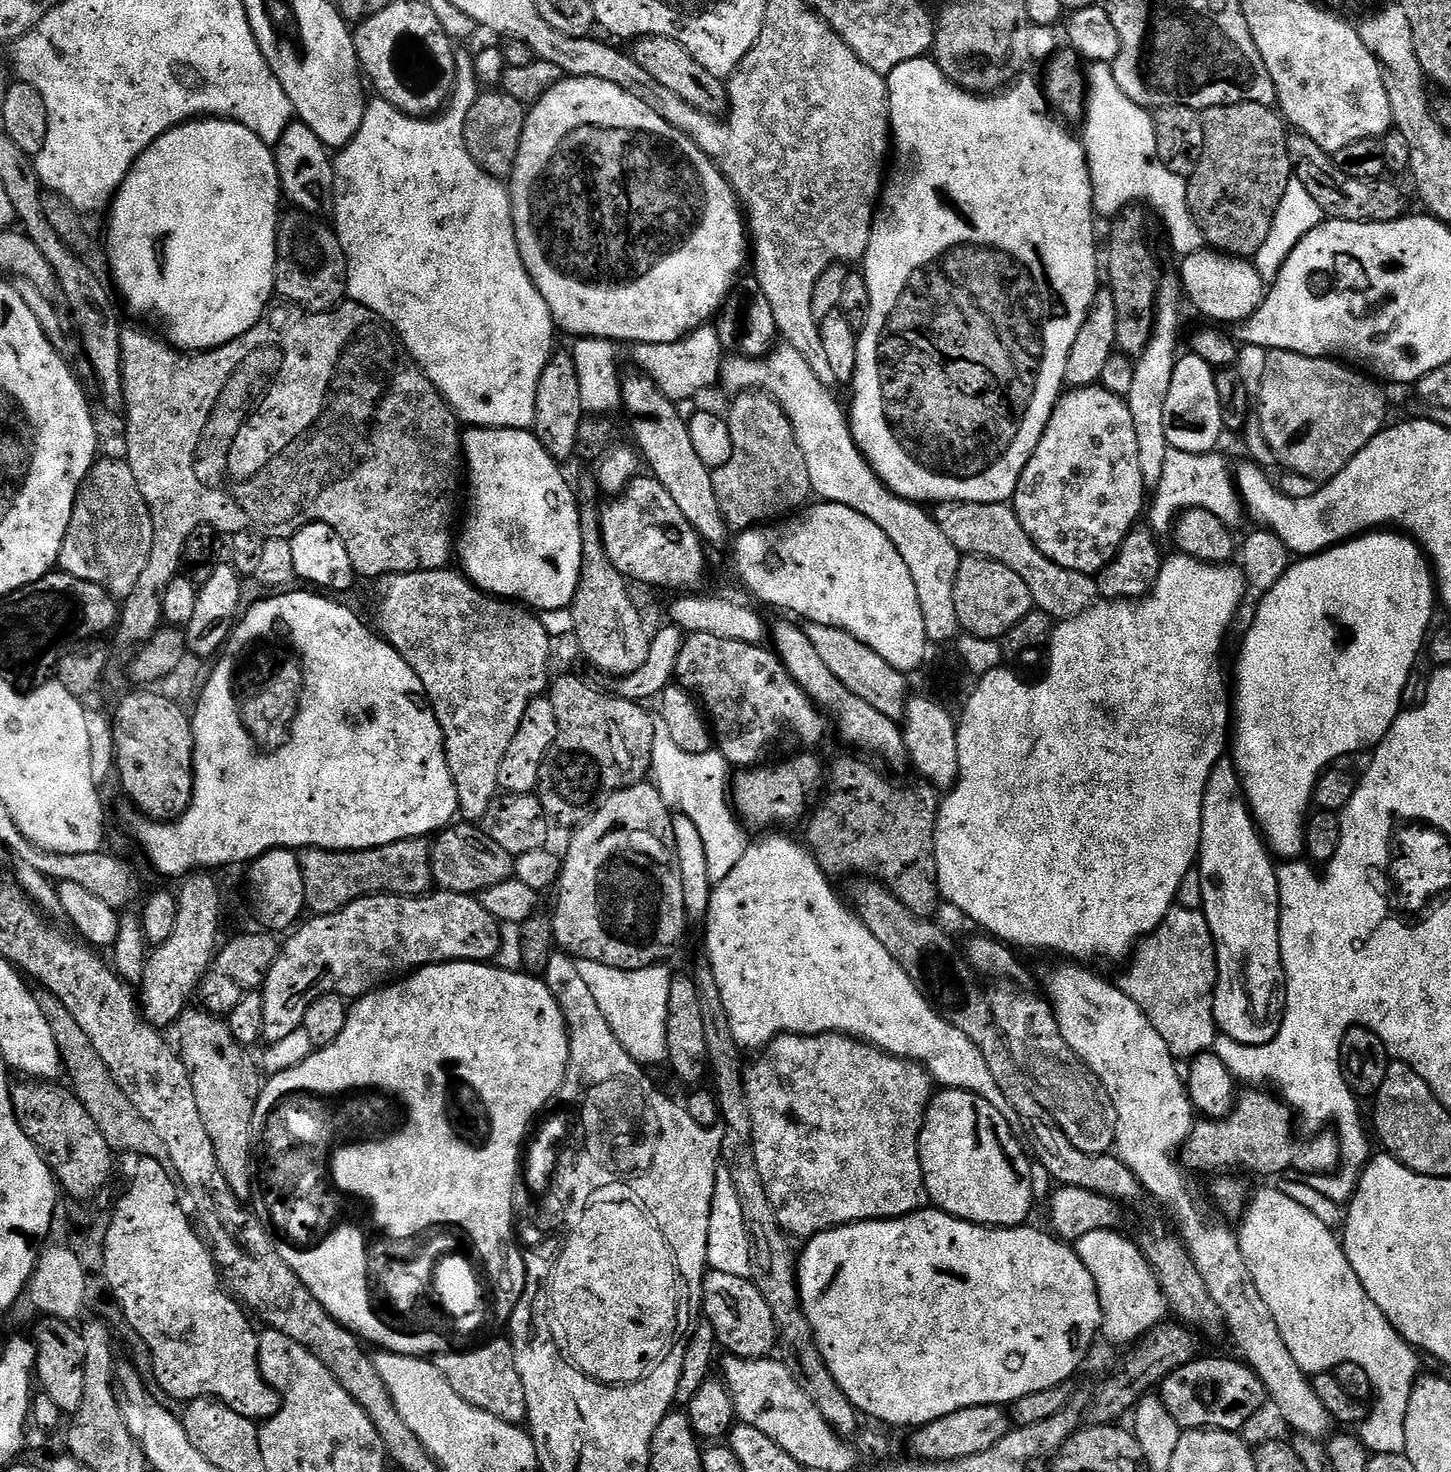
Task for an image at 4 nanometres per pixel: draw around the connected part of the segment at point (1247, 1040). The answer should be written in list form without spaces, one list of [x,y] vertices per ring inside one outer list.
[[[1228,758],[1220,760],[1214,766],[1204,791],[1198,871],[1204,899],[1202,911],[1216,943],[1218,978],[1212,1003],[1214,1018],[1217,1029],[1239,1044],[1269,1044],[1284,1021],[1286,993],[1280,957],[1280,883],[1276,877],[1277,865],[1272,864],[1271,859],[1269,845],[1248,807],[1248,799],[1244,797],[1244,787],[1235,763]]]

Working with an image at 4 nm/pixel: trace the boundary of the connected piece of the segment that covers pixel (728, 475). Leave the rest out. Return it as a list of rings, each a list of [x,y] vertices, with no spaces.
[[[759,390],[741,392],[733,400],[736,401],[733,402],[732,409],[726,412],[726,419],[730,426],[730,438],[734,441],[734,454],[730,454],[730,462],[726,462],[726,466],[713,471],[712,481],[724,520],[731,529],[741,532],[801,509],[809,503],[808,496],[811,497],[813,491],[810,486],[810,470],[806,470],[806,454],[802,454],[794,426],[779,401],[770,393]]]

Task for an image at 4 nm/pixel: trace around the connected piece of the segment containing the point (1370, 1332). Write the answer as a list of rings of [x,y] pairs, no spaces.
[[[1276,1186],[1264,1188],[1249,1199],[1238,1224],[1238,1235],[1246,1270],[1250,1270],[1250,1278],[1254,1278],[1258,1294],[1262,1294],[1262,1302],[1270,1306],[1270,1314],[1274,1314],[1274,1322],[1278,1322],[1282,1342],[1286,1342],[1286,1350],[1290,1350],[1294,1362],[1298,1362],[1298,1366],[1302,1366],[1302,1370],[1309,1374],[1332,1372],[1342,1366],[1342,1362],[1354,1362],[1354,1366],[1362,1366],[1372,1383],[1374,1403],[1364,1423],[1359,1425],[1360,1439],[1365,1442],[1403,1442],[1406,1438],[1406,1406],[1410,1406],[1410,1394],[1422,1372],[1421,1357],[1417,1349],[1402,1339],[1398,1330],[1394,1330],[1386,1314],[1374,1306],[1370,1294],[1366,1294],[1362,1282],[1358,1282],[1354,1266],[1350,1266],[1346,1258],[1341,1237],[1333,1229],[1318,1222],[1318,1218],[1314,1218],[1306,1206],[1298,1206],[1294,1198],[1286,1198],[1286,1194],[1282,1194]]]

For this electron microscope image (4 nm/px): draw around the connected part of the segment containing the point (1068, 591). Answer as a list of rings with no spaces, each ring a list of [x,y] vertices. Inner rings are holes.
[[[1007,503],[940,506],[935,509],[934,515],[946,538],[950,538],[950,542],[964,556],[982,556],[985,560],[997,560],[1002,562],[1002,566],[1010,566],[1010,570],[1026,582],[1033,605],[1052,616],[1054,621],[1068,620],[1097,603],[1100,591],[1095,579],[1050,562],[1050,558],[1046,558],[1042,550],[1030,542],[1030,534],[1022,530],[1018,514]]]

